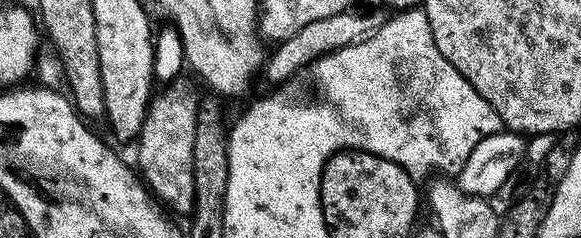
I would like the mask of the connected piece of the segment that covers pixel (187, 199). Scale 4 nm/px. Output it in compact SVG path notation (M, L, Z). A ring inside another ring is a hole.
M175 79L162 87L166 89L159 88L155 92L144 119L142 134L136 142L139 165L137 168L150 192L167 210L175 209L178 213L190 215L194 212L194 140L196 139L196 119L200 108L200 97L199 94L194 94L194 89L188 82L182 80Z

